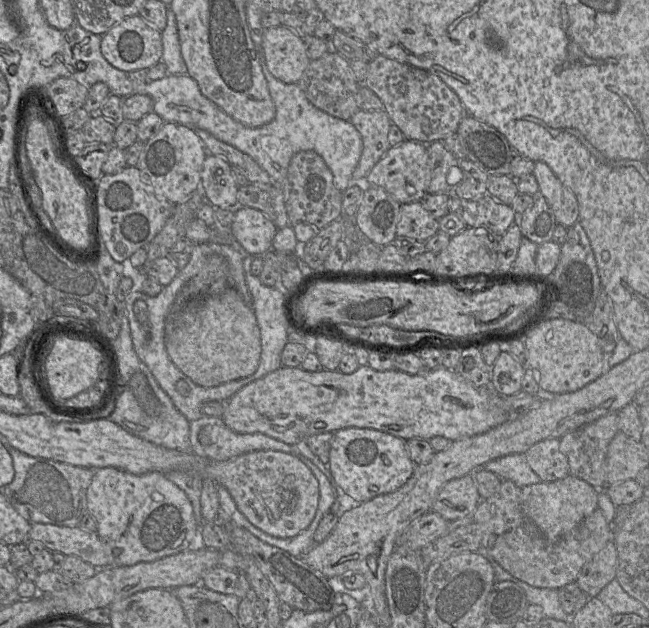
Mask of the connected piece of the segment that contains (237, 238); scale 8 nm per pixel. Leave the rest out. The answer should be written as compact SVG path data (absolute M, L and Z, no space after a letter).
M238 206L229 228L233 244L246 255L264 255L272 249L278 228L261 211Z

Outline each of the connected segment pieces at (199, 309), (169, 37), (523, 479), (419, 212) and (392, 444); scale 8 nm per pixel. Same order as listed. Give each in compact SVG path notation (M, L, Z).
M234 287L199 299L192 299L183 307L172 306L166 317L165 347L174 365L202 387L215 387L225 382L245 378L255 373L261 356L259 326L251 307L247 306Z
M167 8L166 27L161 31L163 53L161 61L168 75L186 75L187 67L181 55L175 14Z
M510 454L487 462L483 469L496 474L501 480L509 480L519 488L538 484L540 478L528 465L524 454Z
M420 201L401 204L396 227L398 238L426 241L439 231L439 220L435 219Z
M356 427L340 429L333 434L328 467L336 486L355 503L361 504L396 491L412 476L415 466L409 457L406 441L399 437L376 429Z

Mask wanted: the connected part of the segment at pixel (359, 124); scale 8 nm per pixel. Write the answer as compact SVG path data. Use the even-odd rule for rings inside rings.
M358 110L349 120L361 135L362 153L360 160L352 174L352 183L366 185L365 178L376 163L384 156L390 148L388 133L391 120L385 110L382 111L363 111Z

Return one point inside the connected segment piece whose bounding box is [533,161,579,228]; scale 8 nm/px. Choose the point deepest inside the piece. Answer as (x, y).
(563, 202)

